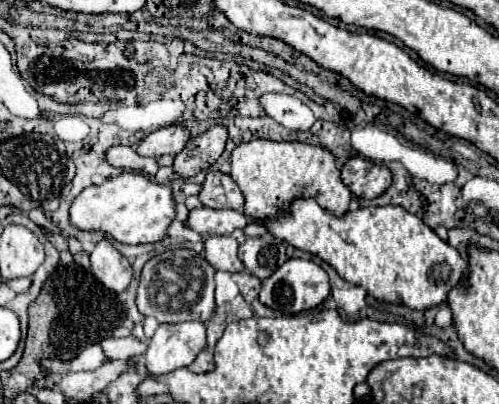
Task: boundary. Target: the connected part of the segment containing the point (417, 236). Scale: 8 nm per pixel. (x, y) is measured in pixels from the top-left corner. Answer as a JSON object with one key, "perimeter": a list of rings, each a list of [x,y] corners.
{"perimeter":[[[295,198],[275,216],[257,220],[241,210],[201,208],[189,212],[189,228],[207,234],[231,234],[235,228],[259,222],[269,234],[319,256],[331,264],[337,274],[353,284],[363,284],[377,300],[401,302],[413,310],[425,310],[447,300],[449,290],[467,274],[467,262],[461,254],[441,240],[421,218],[409,214],[401,206],[365,206],[335,216],[321,208],[315,198]]]}

